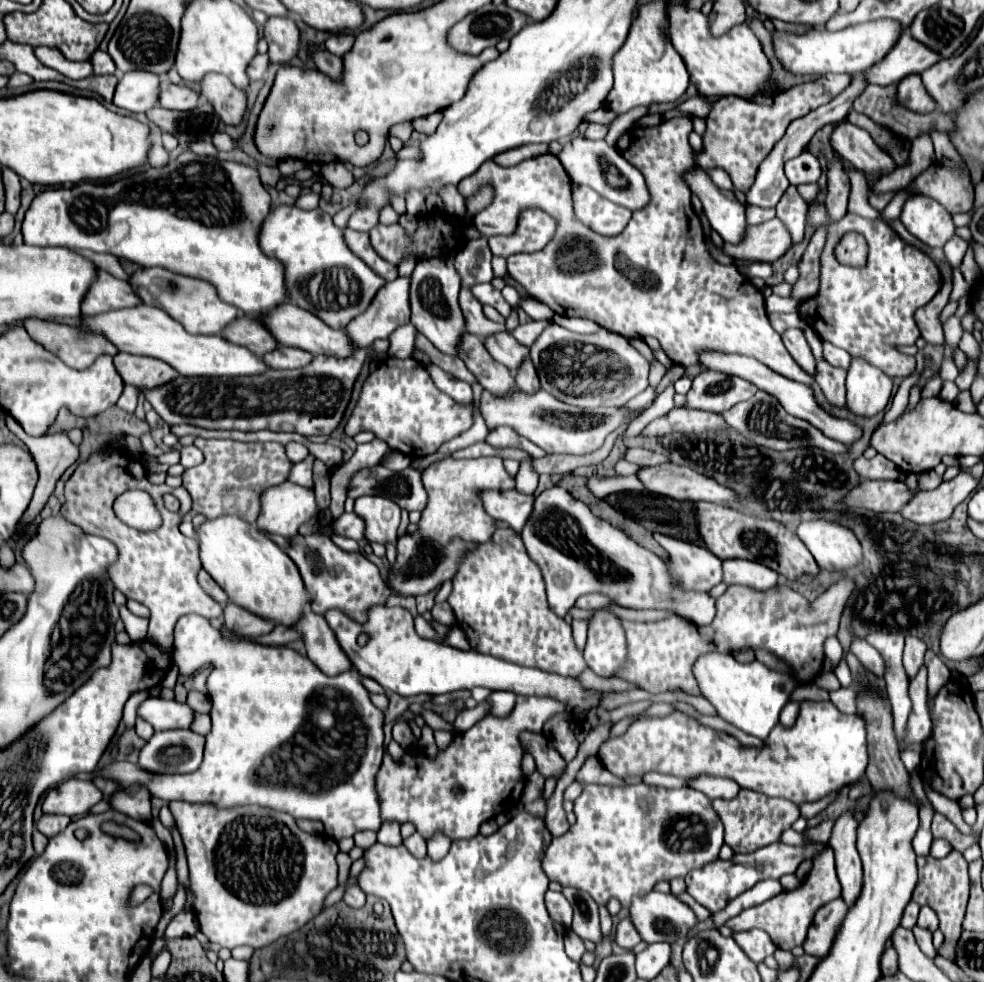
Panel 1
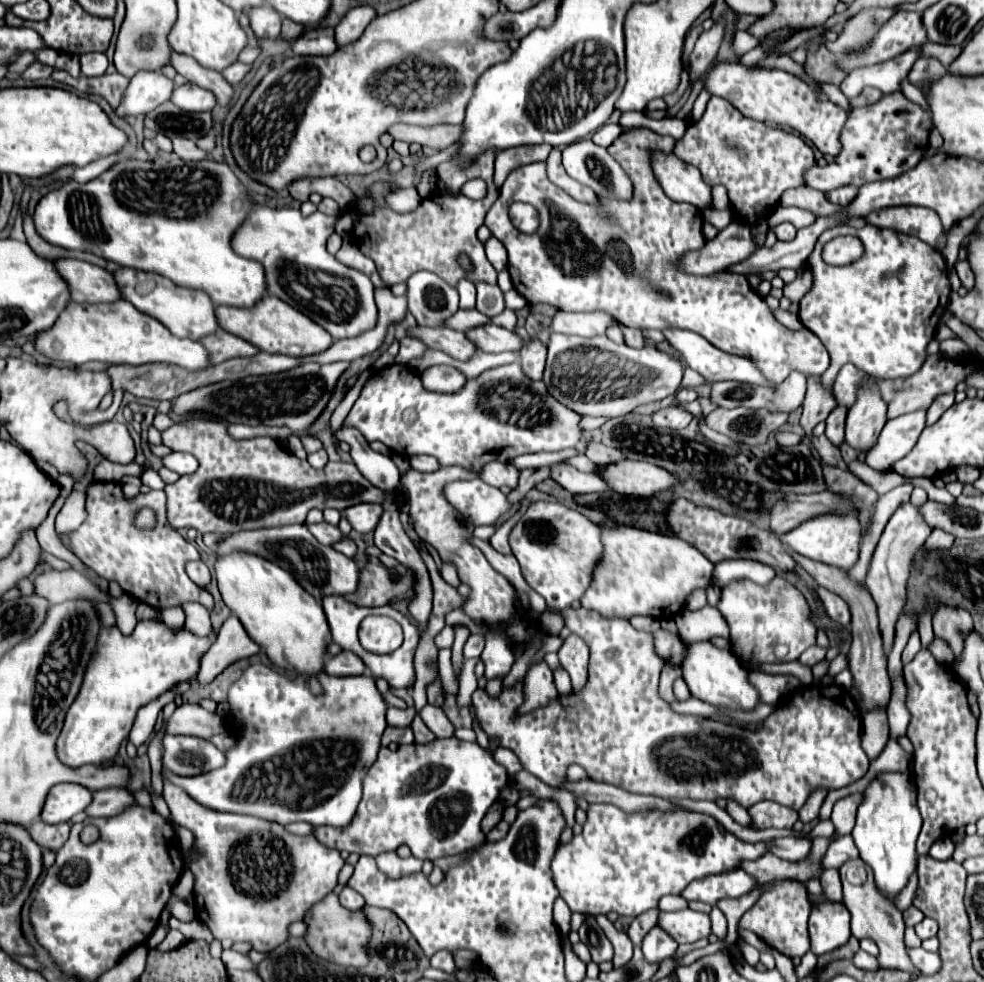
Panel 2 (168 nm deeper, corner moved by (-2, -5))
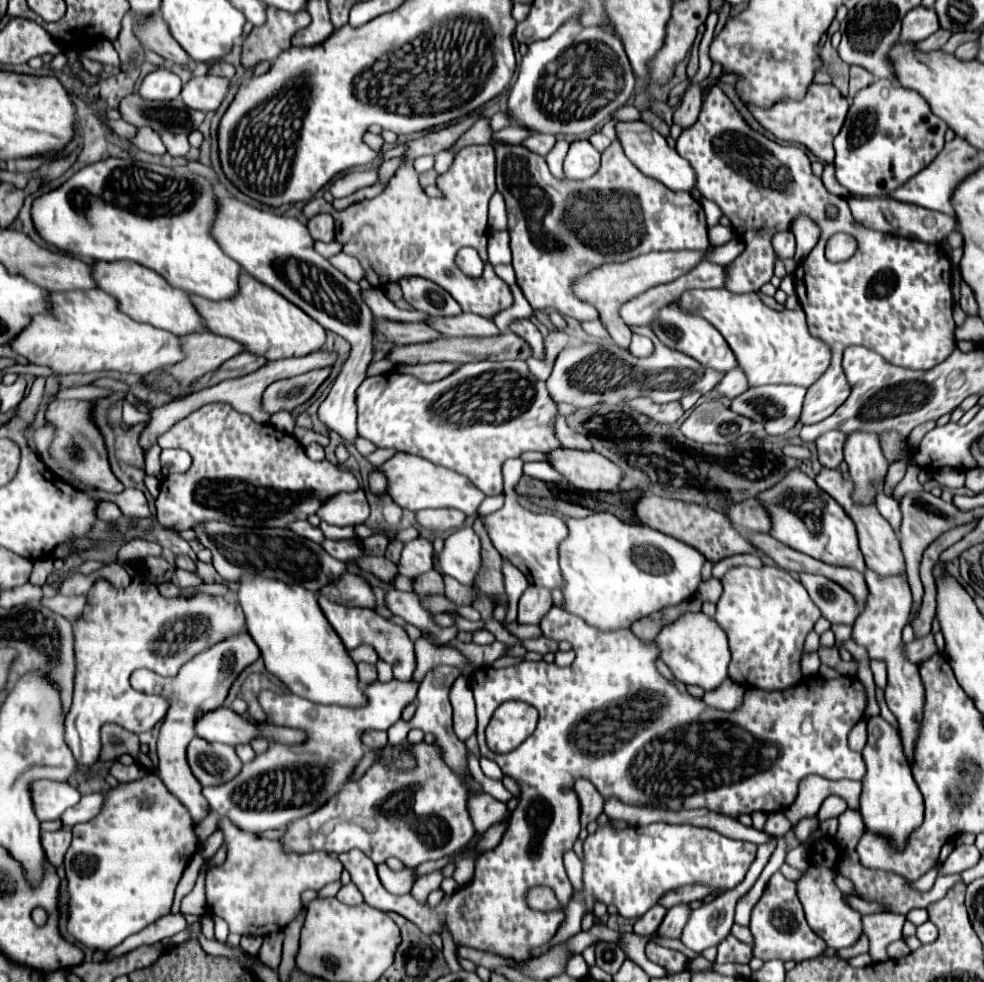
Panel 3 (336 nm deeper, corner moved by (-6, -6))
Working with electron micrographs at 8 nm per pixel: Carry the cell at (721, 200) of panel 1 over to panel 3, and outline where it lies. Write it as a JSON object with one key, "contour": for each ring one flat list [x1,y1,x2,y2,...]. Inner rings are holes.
{"contour":[[632,120,632,122,618,122,616,124,616,136,618,142,622,144,624,154,630,158,630,162,646,176,660,180,662,184,666,184,670,190,686,190,690,192,694,188,694,170,690,168,690,164,686,164,686,160,668,146,666,138,662,134,658,134,652,126,644,124,642,120]]}

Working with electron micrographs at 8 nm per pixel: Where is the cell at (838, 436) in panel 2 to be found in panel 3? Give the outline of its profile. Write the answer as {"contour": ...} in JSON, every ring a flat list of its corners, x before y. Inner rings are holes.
{"contour":[[832,430,830,434,824,434,816,442,816,456,818,462,824,468,838,468,840,462,844,460,844,444,846,444,846,434,840,434,838,430]]}

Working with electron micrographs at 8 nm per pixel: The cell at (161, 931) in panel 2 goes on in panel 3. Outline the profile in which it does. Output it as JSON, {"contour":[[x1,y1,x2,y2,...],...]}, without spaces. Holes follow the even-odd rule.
{"contour":[[197,852,192,857,192,860,188,862,188,866,185,868,175,890,175,897,171,910,172,914,177,914,180,912,181,901,183,897,186,896,193,889,199,874,199,870,204,862,204,858,199,852]]}

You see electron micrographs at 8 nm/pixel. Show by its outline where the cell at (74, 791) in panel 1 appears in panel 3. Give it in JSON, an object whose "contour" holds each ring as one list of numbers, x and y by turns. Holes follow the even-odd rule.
{"contour":[[34,780,30,784,30,798,34,802,34,812,40,822,44,820,58,820,62,812,74,806,80,800,80,792,56,780]]}

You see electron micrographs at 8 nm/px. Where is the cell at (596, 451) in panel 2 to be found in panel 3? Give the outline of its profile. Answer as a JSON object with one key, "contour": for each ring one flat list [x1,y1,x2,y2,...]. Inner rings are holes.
{"contour":[[558,414,558,418,554,420,554,434,558,438,558,442,564,448,578,448,578,450,590,450,590,442,584,434,576,434,568,428,566,420,562,414]]}

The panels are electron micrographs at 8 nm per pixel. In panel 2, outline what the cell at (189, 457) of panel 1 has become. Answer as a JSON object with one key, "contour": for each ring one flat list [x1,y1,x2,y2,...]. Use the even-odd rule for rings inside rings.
{"contour":[[170,453,164,457,164,465,180,475,186,475,186,473,194,473,194,469,198,469,198,459,190,453]]}

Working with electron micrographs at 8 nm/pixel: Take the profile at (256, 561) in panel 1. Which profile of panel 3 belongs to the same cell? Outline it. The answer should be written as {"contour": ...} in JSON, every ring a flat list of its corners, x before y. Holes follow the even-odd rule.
{"contour":[[242,578,238,602,246,614,246,628,258,644,264,666,292,694,314,704,338,704,358,708,366,704,366,694,360,688,356,662,348,656,342,640,322,614,316,596,302,586,288,586,268,578]]}

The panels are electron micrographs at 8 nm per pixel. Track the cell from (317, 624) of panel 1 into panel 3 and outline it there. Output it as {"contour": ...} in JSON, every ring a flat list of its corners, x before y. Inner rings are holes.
{"contour":[[360,662,360,664,358,664,358,676,360,676,360,682,362,682,362,684,372,684,372,682,378,678,376,666,366,664,366,662]]}

